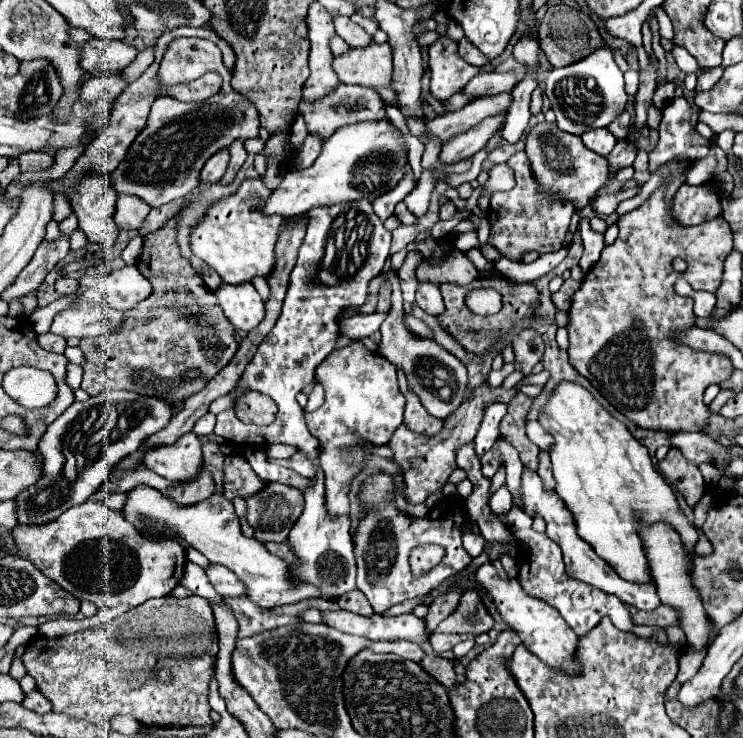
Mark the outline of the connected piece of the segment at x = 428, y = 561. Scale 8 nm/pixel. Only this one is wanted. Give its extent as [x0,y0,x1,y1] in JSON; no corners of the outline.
[411,546,443,576]

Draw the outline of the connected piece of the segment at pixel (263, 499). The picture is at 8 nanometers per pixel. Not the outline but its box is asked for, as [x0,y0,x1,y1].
[245,482,303,542]

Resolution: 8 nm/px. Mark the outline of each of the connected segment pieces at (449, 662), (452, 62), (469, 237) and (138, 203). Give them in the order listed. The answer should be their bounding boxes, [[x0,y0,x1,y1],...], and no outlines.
[[421,654,459,688],[429,36,481,100],[455,232,479,252],[115,194,151,230]]

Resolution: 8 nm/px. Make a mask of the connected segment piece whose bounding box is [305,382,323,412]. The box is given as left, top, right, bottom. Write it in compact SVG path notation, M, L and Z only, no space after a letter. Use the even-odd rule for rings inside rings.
M315 382L315 388L309 394L309 402L305 406L305 412L311 412L311 410L315 410L315 406L321 406L321 404L323 404L323 388Z

